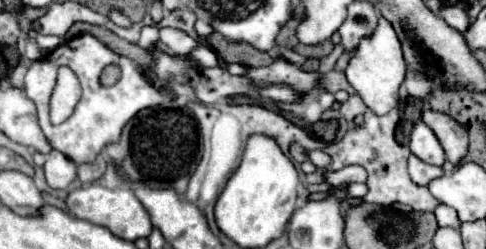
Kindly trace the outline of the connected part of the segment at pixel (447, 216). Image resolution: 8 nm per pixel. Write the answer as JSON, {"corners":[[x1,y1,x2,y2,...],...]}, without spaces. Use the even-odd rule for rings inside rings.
{"corners":[[439,204,439,206,435,208,435,216,437,216,439,226,453,226,453,228,459,228,459,226,461,226,461,220,457,218,457,212,455,212,451,206]]}

